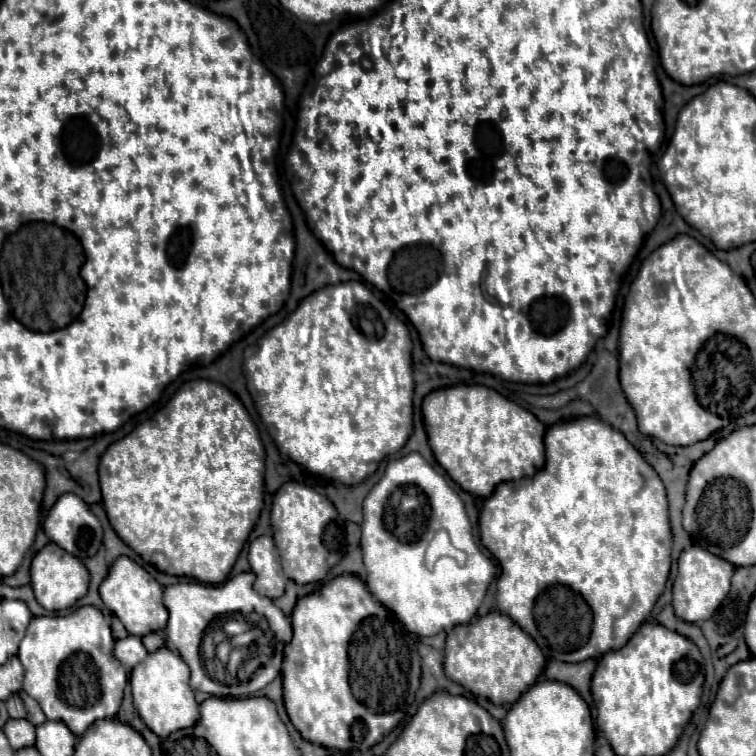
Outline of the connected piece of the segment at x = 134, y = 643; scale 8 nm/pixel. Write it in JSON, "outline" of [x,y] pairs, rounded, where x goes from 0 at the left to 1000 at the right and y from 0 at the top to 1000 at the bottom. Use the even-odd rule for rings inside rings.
{"outline":[[[168,841],[168,844],[152,849],[152,868],[155,868],[155,873],[160,873],[160,878],[165,884],[176,884],[187,873],[192,873],[194,860],[184,841]]]}

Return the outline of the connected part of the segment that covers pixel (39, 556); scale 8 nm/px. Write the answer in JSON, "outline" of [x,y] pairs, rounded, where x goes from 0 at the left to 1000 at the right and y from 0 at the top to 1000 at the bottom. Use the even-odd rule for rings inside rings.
{"outline":[[[65,717],[57,728],[52,728],[46,733],[46,738],[41,743],[41,778],[46,783],[49,796],[60,807],[70,810],[70,807],[86,807],[86,804],[97,802],[104,791],[110,791],[115,786],[115,775],[118,775],[118,757],[107,746],[107,741],[102,741],[99,735],[91,735],[75,720]]]}

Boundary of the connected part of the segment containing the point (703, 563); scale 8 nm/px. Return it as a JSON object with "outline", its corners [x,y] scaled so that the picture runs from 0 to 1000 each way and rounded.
{"outline":[[[917,720],[914,725],[903,728],[898,735],[898,757],[890,770],[890,804],[893,812],[906,823],[930,823],[943,815],[948,802],[959,794],[964,786],[964,770],[972,751],[962,741],[954,741],[951,735],[943,735],[940,730],[933,730],[933,725]]]}

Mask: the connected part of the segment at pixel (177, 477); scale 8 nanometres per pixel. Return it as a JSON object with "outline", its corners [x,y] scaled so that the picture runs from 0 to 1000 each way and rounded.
{"outline":[[[253,503],[242,511],[239,519],[234,519],[226,532],[218,537],[218,563],[210,561],[187,561],[173,574],[168,574],[163,582],[149,585],[134,603],[131,611],[131,640],[136,653],[136,669],[142,675],[144,690],[149,701],[157,706],[157,712],[173,722],[192,743],[205,746],[213,757],[229,759],[229,762],[253,762],[263,770],[274,772],[290,772],[300,765],[303,754],[308,751],[324,714],[329,712],[329,704],[337,696],[337,688],[343,685],[343,677],[348,672],[348,627],[351,627],[351,595],[343,579],[343,571],[327,548],[324,537],[311,521],[303,521],[303,516],[287,505],[279,503]]]}

